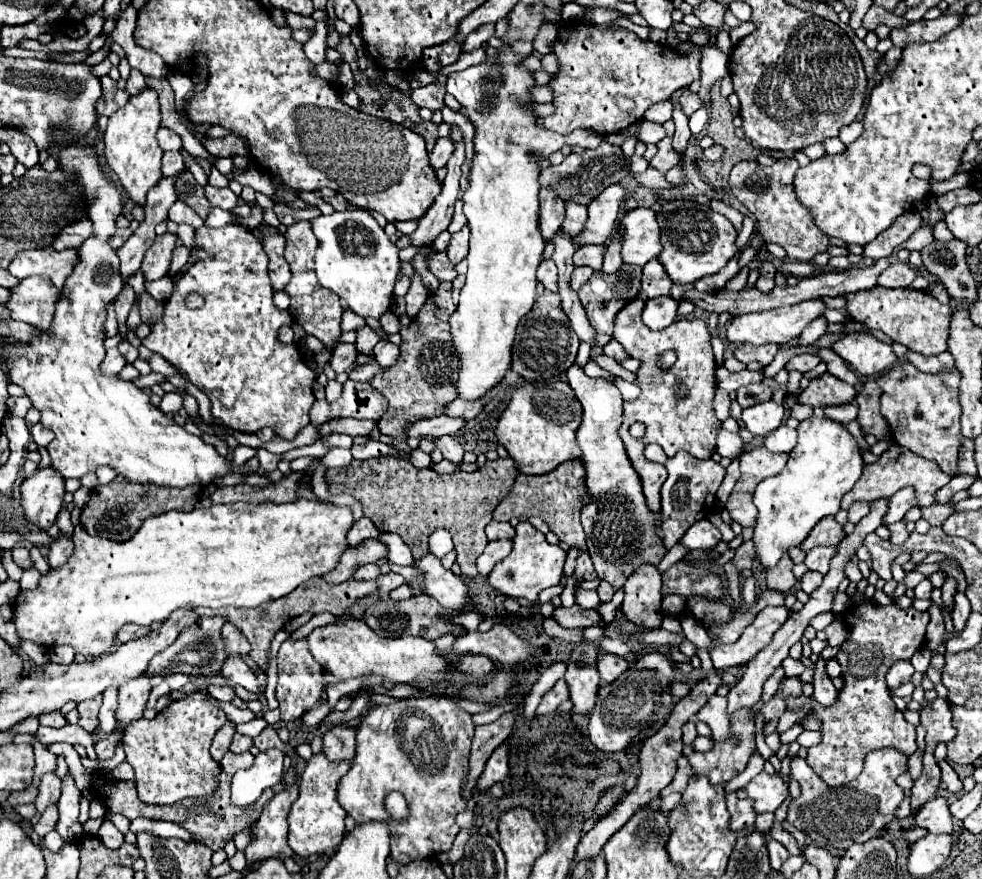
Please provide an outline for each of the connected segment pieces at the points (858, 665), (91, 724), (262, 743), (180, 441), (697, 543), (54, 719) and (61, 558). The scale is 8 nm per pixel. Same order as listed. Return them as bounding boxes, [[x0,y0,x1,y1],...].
[[787,603,929,787],[77,697,101,731],[253,725,293,755],[1,145,231,487],[679,519,721,551],[39,711,67,727],[49,533,73,567]]

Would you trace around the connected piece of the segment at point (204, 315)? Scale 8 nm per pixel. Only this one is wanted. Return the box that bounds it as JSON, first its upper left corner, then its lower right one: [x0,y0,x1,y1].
[141,221,315,439]

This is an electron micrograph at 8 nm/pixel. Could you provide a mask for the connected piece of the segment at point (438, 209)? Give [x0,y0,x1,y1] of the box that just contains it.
[411,125,465,247]

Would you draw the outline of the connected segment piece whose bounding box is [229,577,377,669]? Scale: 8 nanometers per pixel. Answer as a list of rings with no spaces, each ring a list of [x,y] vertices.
[[[313,577],[309,583],[299,585],[299,589],[295,589],[295,593],[289,593],[287,597],[277,599],[275,603],[267,603],[267,605],[259,605],[259,609],[229,609],[229,623],[233,623],[251,643],[251,659],[265,669],[267,667],[267,649],[269,649],[269,641],[273,639],[273,635],[293,617],[299,617],[303,613],[323,613],[329,611],[333,615],[343,615],[357,599],[371,595],[377,591],[375,581],[345,581],[339,585],[331,585],[325,583],[321,577]]]

